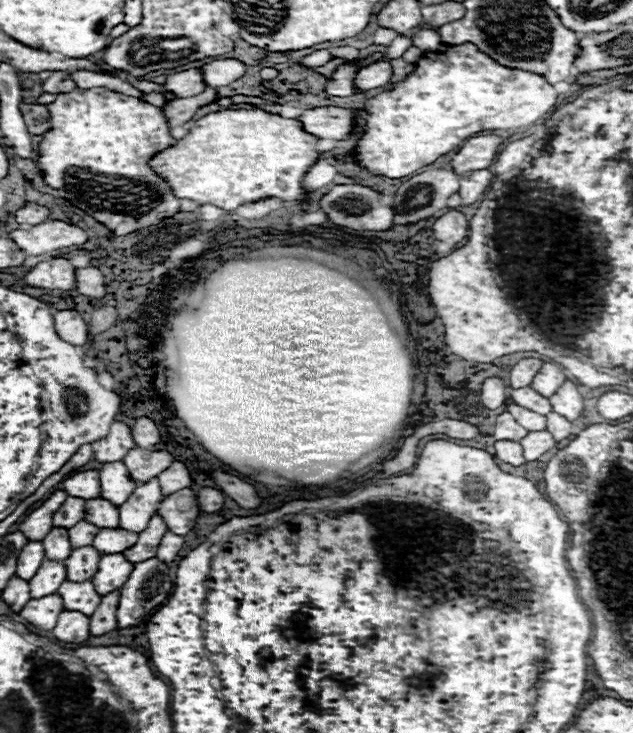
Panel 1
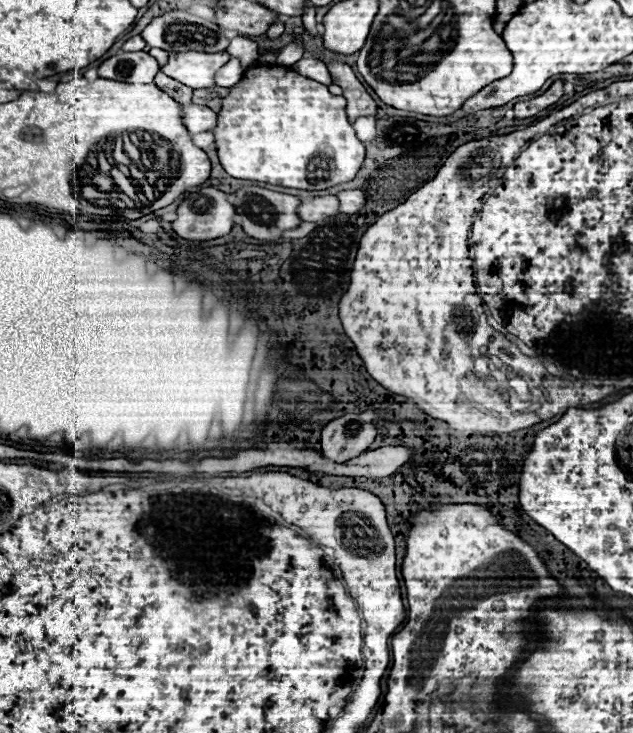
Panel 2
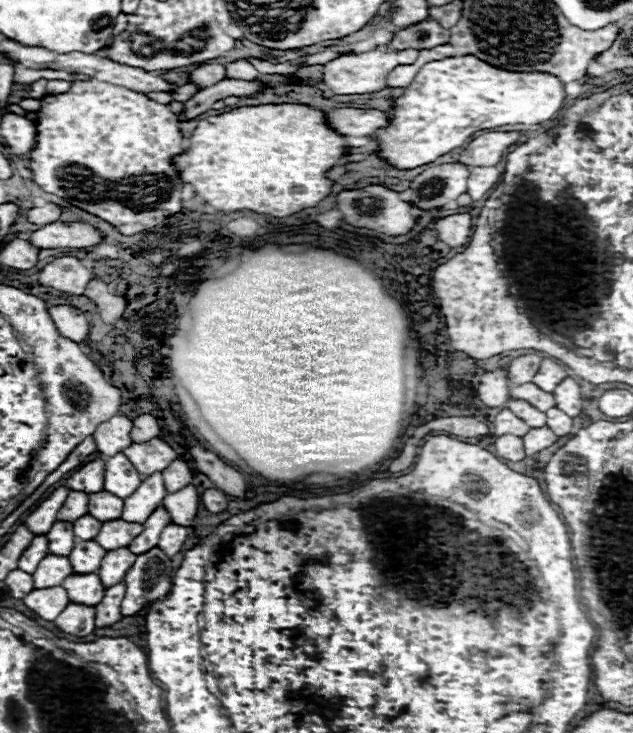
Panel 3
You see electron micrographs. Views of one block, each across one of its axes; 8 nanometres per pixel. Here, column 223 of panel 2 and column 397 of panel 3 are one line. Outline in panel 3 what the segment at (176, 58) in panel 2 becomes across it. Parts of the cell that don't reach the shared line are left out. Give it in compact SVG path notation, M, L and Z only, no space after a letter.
M372 50L364 52L358 56L340 56L328 64L336 64L332 70L332 76L324 72L324 84L334 92L334 94L372 94L378 90L388 88L386 78L388 74L400 66L400 64L412 64L418 58L418 50L404 50L404 52L382 52L382 50Z

